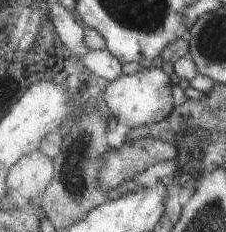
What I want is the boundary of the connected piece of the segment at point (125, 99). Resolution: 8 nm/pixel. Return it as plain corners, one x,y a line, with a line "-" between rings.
145,64
138,72
122,74
118,79
109,82
104,99
115,121
133,130
161,122
171,115
171,111
175,109
173,87
170,74
164,69

